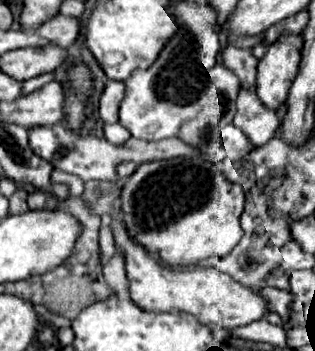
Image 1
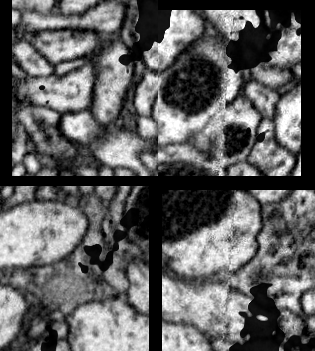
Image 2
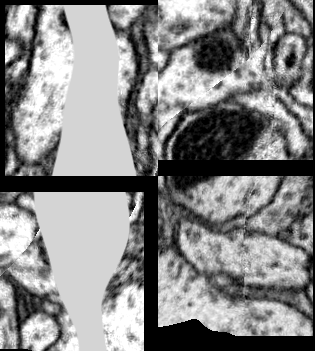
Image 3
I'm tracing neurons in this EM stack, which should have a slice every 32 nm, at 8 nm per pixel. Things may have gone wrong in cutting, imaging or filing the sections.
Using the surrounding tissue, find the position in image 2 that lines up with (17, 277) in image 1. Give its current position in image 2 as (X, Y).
(16, 267)

